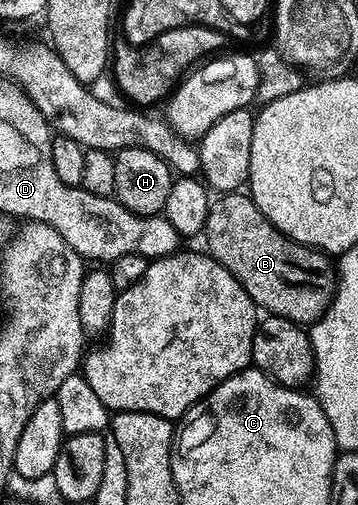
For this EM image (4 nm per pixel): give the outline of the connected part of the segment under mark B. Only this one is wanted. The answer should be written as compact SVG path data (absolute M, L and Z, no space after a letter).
M224 193L213 198L208 204L208 216L202 239L208 242L207 254L222 264L240 282L242 289L246 289L246 293L261 312L277 315L292 323L311 325L328 311L332 297L336 294L338 278L333 260L322 251L314 251L293 239L286 238L258 209L258 205L254 205L251 195Z

